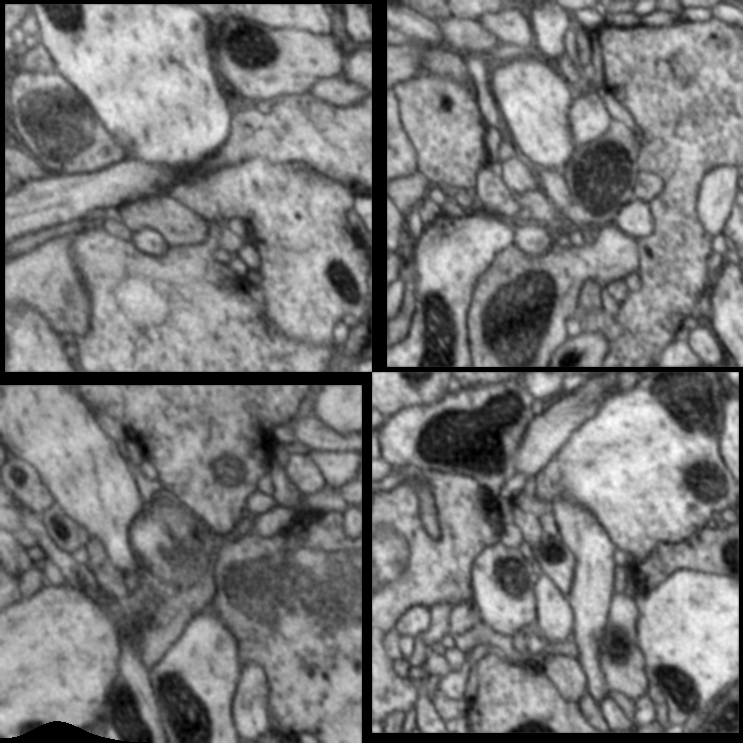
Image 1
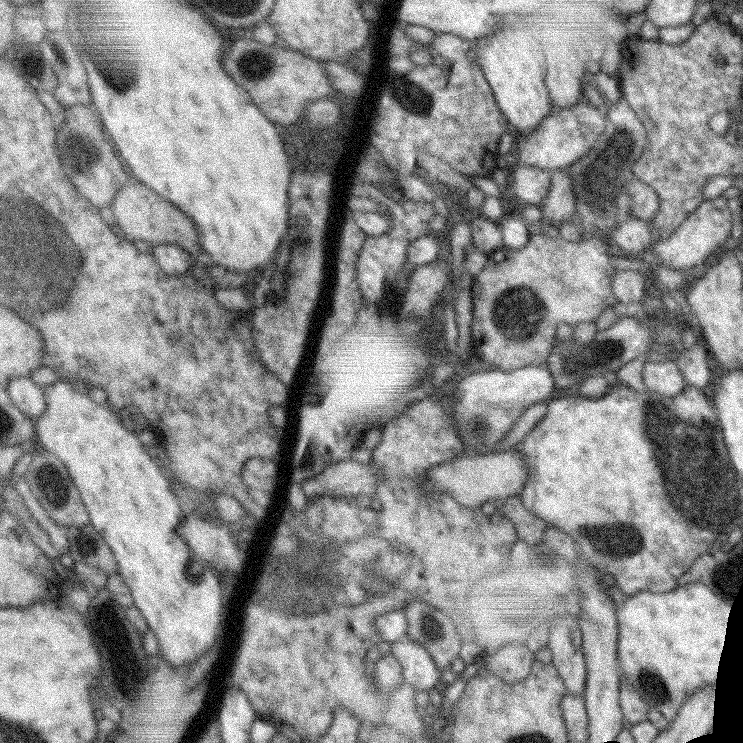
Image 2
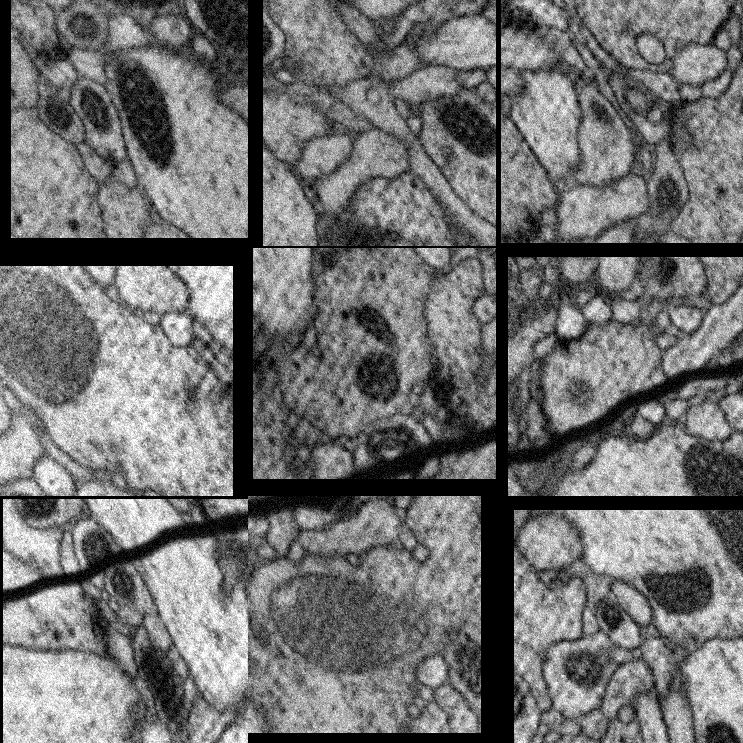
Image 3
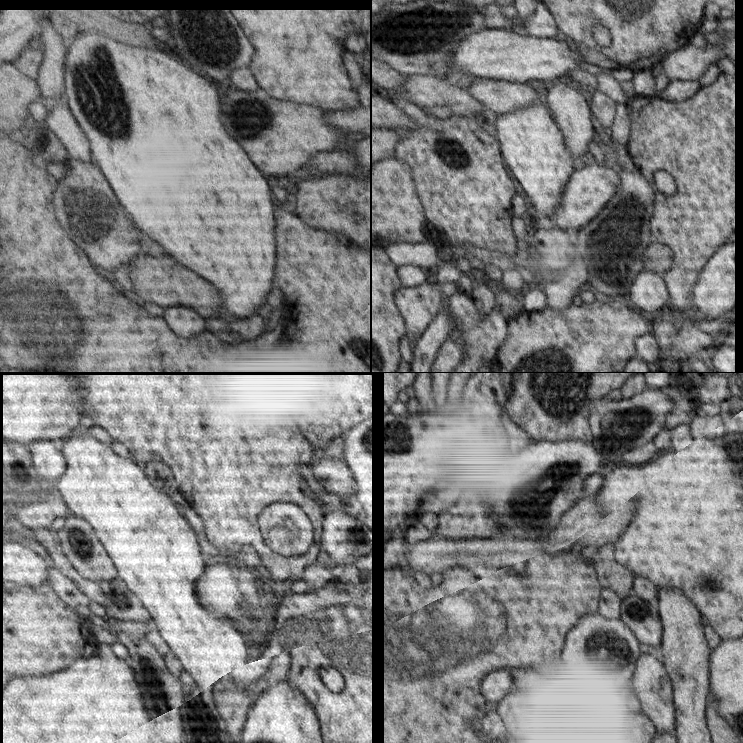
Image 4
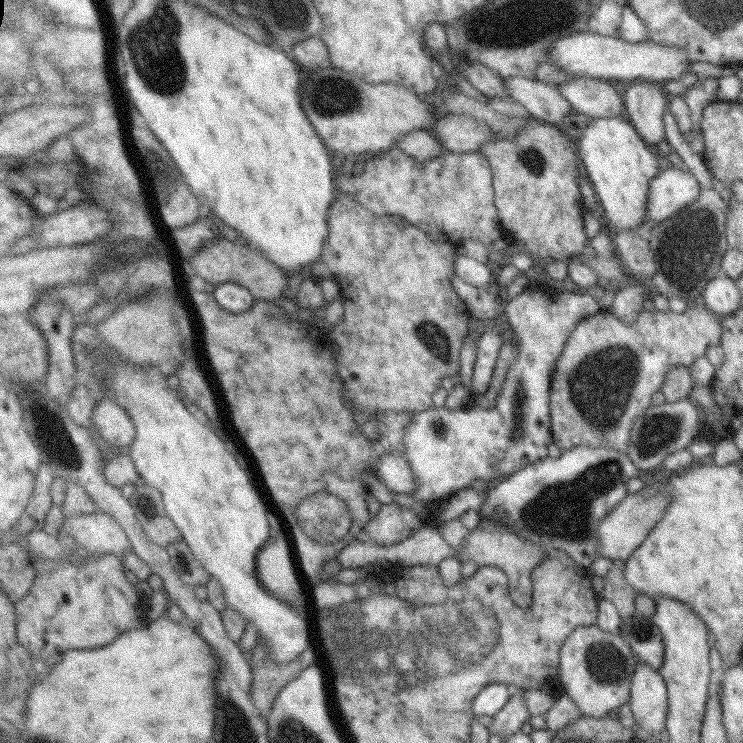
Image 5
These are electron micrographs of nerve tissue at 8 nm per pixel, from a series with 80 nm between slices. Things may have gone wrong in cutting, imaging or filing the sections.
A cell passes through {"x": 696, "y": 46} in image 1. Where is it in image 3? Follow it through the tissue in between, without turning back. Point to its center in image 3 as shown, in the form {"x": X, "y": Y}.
{"x": 723, "y": 205}

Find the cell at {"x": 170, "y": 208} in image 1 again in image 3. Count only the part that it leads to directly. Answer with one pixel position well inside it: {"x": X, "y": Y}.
{"x": 144, "y": 281}

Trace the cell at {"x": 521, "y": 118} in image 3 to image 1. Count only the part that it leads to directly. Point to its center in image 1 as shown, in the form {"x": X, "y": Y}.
{"x": 535, "y": 100}

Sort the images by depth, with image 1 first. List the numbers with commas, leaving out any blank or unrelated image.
1, 5, 4, 2, 3

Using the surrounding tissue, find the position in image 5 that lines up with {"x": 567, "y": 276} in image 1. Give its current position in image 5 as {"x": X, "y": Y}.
{"x": 654, "y": 349}

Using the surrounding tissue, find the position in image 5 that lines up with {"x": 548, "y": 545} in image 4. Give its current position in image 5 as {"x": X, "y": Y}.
{"x": 579, "y": 546}

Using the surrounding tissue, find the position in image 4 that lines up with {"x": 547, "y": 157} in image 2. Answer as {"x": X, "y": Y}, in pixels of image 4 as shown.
{"x": 561, "y": 223}

